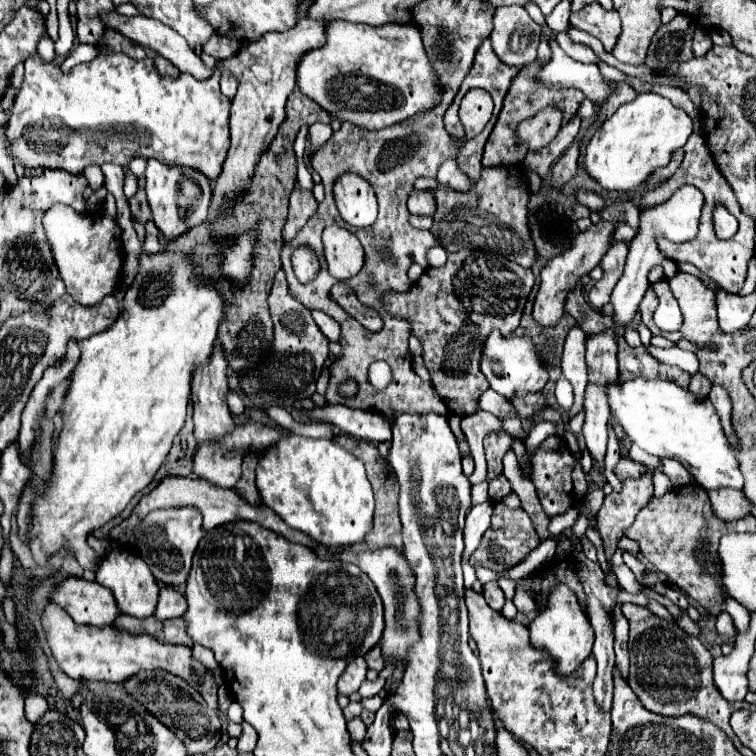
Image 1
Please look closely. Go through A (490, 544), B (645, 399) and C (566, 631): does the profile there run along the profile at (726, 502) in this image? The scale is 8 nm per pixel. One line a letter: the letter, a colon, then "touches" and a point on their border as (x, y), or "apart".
A: apart
B: touches (725, 487)
C: apart

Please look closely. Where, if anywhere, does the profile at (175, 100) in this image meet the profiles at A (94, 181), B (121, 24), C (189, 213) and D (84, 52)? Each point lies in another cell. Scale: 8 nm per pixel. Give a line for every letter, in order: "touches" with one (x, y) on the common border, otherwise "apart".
A: touches (90, 165)
B: touches (196, 78)
C: touches (180, 166)
D: touches (76, 64)

